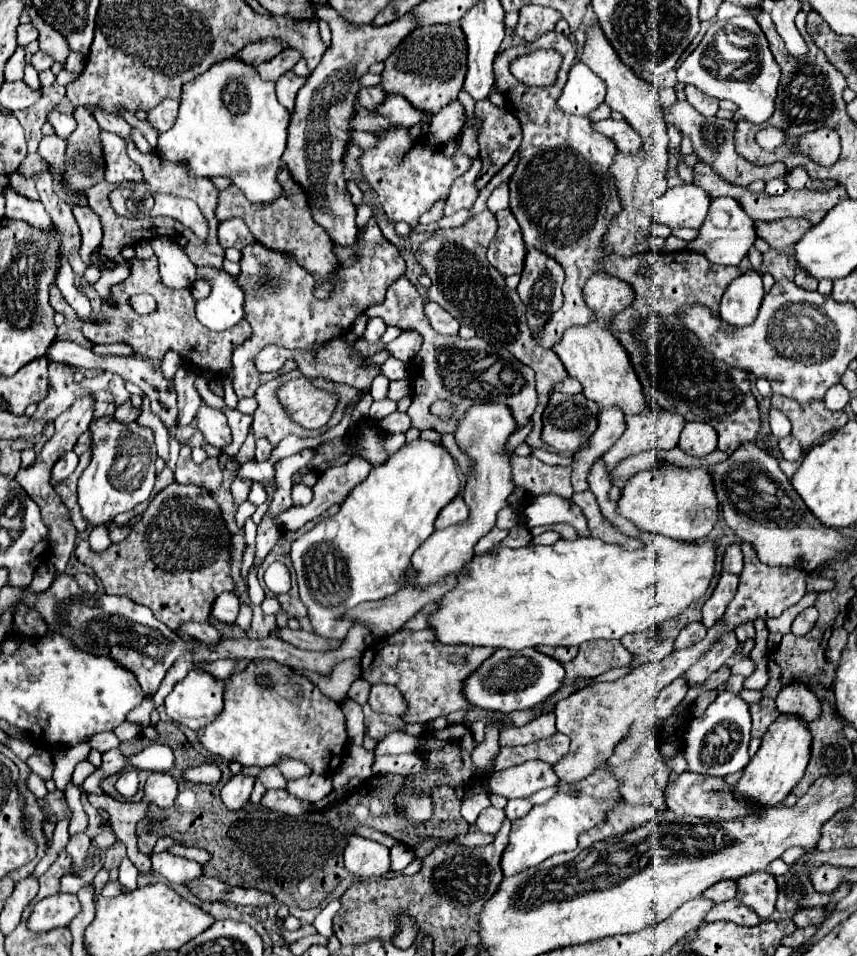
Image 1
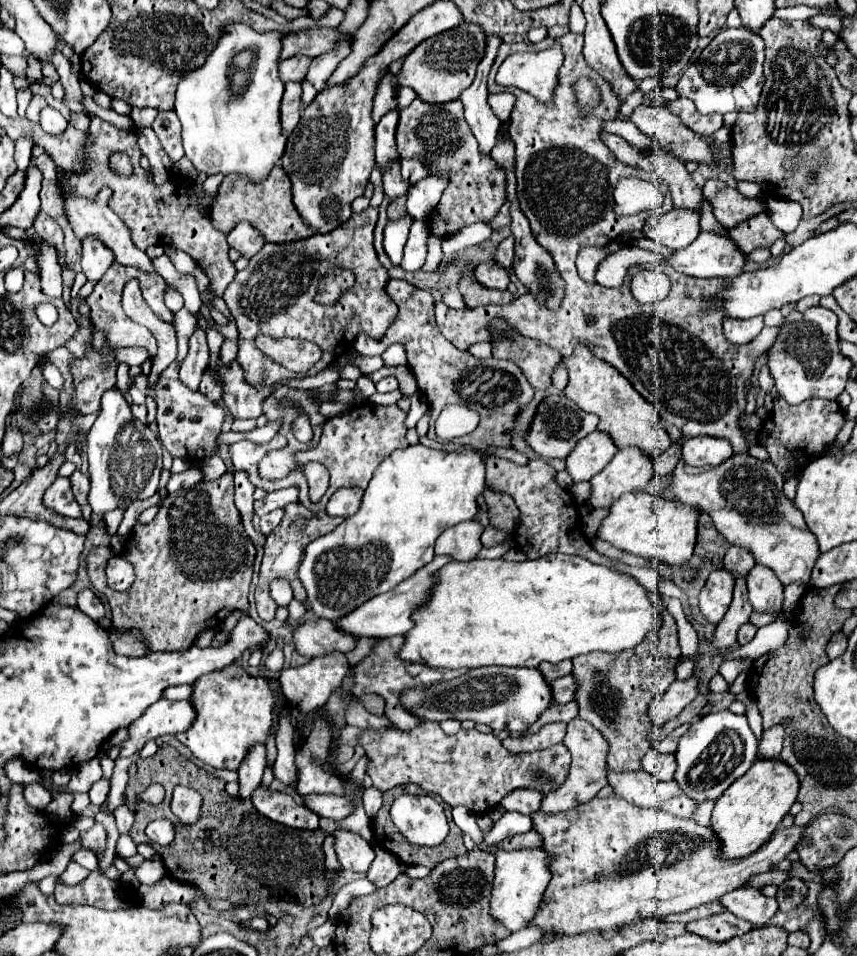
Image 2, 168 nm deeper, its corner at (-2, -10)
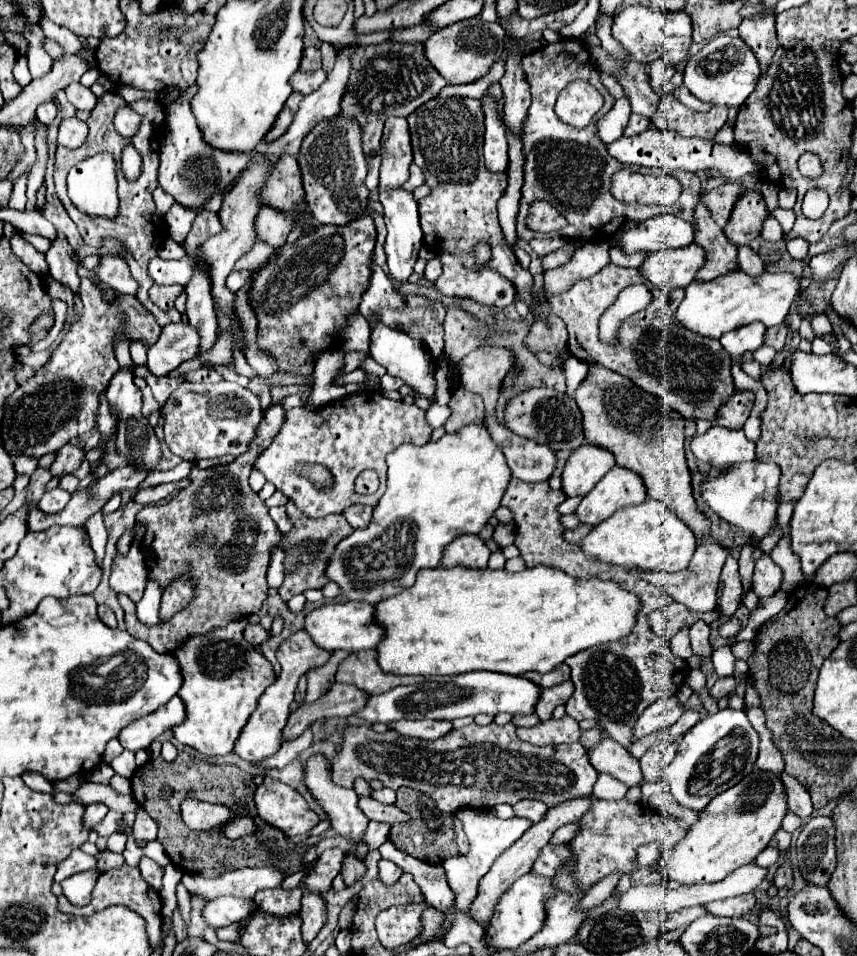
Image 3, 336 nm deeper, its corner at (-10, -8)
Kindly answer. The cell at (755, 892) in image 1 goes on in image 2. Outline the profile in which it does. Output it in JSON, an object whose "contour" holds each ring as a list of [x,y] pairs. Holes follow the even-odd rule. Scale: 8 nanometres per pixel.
{"contour":[[[752,886],[732,890],[730,894],[724,894],[720,902],[734,916],[752,922],[754,926],[768,924],[772,916],[778,912],[776,898],[768,898],[762,894],[760,888],[752,888]]]}

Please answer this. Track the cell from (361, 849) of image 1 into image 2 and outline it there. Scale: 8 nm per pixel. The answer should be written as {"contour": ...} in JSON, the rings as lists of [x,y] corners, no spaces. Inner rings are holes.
{"contour":[[[338,832],[336,836],[336,854],[338,854],[338,862],[344,870],[352,870],[352,872],[368,872],[370,864],[374,862],[376,854],[372,850],[372,846],[358,834],[352,832]]]}

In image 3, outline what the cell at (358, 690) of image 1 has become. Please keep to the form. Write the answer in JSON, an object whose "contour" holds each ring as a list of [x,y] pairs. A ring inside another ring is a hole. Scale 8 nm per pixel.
{"contour":[[[400,720],[390,726],[402,736],[414,736],[420,740],[438,740],[452,730],[452,722],[440,722],[440,720],[414,720],[414,722]]]}

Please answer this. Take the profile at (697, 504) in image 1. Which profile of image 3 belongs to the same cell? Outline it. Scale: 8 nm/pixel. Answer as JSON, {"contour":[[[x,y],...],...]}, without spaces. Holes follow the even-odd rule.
{"contour":[[[644,500],[638,506],[614,512],[614,516],[594,526],[580,542],[580,548],[592,560],[616,564],[626,570],[680,572],[688,566],[696,550],[696,538],[670,508],[656,500]]]}

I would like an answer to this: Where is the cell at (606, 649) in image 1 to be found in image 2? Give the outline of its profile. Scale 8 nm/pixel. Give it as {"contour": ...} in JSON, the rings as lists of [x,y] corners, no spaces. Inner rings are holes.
{"contour":[[[570,674],[570,676],[564,676],[564,678],[558,678],[552,682],[552,690],[554,690],[554,702],[558,704],[568,704],[574,700],[574,692],[578,690],[578,682],[576,678]]]}

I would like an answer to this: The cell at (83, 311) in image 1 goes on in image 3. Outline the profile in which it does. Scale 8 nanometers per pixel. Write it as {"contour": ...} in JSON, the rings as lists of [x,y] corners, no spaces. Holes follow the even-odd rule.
{"contour":[[[172,322],[162,326],[158,340],[148,348],[148,370],[154,376],[166,376],[182,362],[192,360],[200,352],[200,336],[196,328],[186,322]]]}

